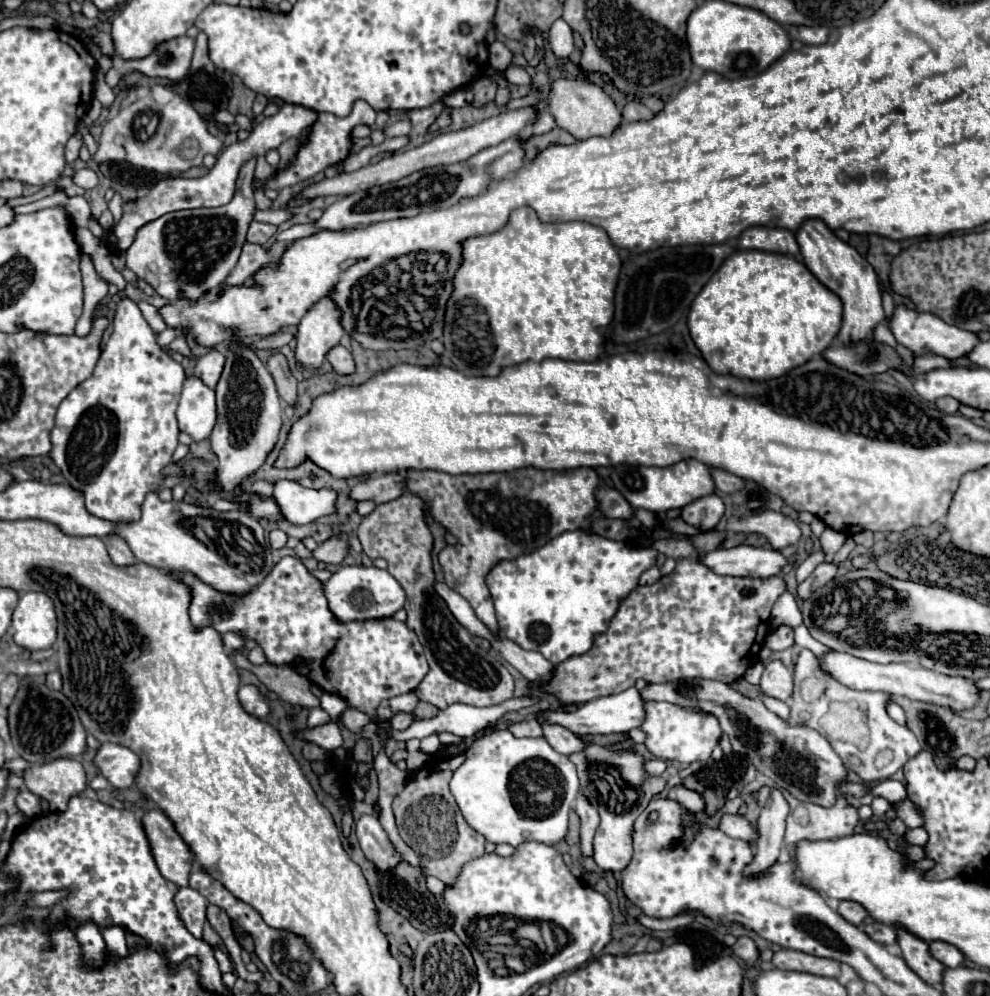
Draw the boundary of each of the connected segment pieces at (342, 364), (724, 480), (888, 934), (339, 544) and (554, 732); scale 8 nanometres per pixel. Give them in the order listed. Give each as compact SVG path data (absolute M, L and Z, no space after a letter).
M336 345L332 347L328 353L326 353L326 359L332 363L334 371L346 375L346 373L352 373L354 371L354 359L350 355L350 351L342 345Z
M710 467L710 473L712 473L712 479L714 479L714 485L718 491L722 493L734 493L734 491L740 491L744 487L744 481L724 469L718 469L718 467Z
M864 925L864 931L870 935L870 939L882 943L882 945L892 945L896 943L896 937L898 937L898 929L896 927L876 927L876 925Z
M340 535L340 537L330 537L326 543L316 547L312 551L312 557L316 561L324 561L324 563L336 565L336 563L342 563L346 553L348 553L348 543L346 543L346 537Z
M538 719L538 723L542 725L542 733L544 733L544 739L562 755L570 755L574 751L580 751L584 749L584 741L578 739L572 731L568 731L566 727L562 725L552 725L552 723L546 723L546 719Z

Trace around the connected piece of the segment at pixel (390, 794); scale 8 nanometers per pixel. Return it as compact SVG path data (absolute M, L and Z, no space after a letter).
M384 749L376 755L374 759L374 771L378 777L378 785L380 785L380 793L378 793L378 803L380 803L380 823L384 827L384 831L388 833L390 841L394 843L394 847L398 849L398 853L414 867L420 867L420 859L418 855L406 847L406 843L402 841L402 837L398 835L396 823L394 823L394 813L392 813L392 799L402 791L402 787L406 785L408 773L400 771L384 753Z

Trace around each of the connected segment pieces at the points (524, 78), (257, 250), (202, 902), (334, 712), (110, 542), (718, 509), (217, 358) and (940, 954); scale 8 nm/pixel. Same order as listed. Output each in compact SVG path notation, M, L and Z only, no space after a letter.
M508 67L506 69L506 79L510 83L518 83L518 85L532 85L532 77L522 67Z
M246 242L236 269L228 275L224 285L248 285L252 283L252 277L256 271L266 267L270 269L278 267L280 257L282 257L282 251L278 249L270 249L270 253L266 253L261 245Z
M182 887L176 893L174 901L176 901L180 919L184 921L186 929L194 937L200 939L202 937L202 927L206 923L206 907L208 907L208 901L198 891L194 891L192 887Z
M324 692L320 698L321 707L330 715L331 719L338 723L340 715L344 709L348 706L347 703L338 695L332 695L332 693Z
M110 537L104 541L108 553L110 553L110 559L114 565L118 567L126 567L126 565L136 565L138 559L134 559L134 553L130 551L128 543L120 537Z
M716 493L704 495L702 499L696 499L682 509L682 519L694 527L700 527L702 531L714 529L722 515L724 515L724 503Z
M210 349L206 355L196 359L194 375L200 377L208 387L214 389L222 375L222 367L224 367L224 355L218 349Z
M930 941L928 949L930 949L930 955L934 955L934 959L938 959L940 963L944 963L946 967L958 967L964 961L962 953L954 945L950 945L950 943Z

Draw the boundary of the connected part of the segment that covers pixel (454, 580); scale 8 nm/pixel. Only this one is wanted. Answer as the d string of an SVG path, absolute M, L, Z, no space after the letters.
M528 467L528 469L518 469L518 471L512 471L512 473L484 473L484 475L448 475L448 473L442 473L442 471L408 471L408 491L424 497L430 507L432 507L432 517L434 521L438 521L440 525L444 525L460 543L462 547L462 557L452 557L452 561L440 561L442 563L442 569L444 569L444 577L446 577L446 585L452 587L456 593L460 593L464 599L468 599L468 603L472 605L472 609L476 611L478 619L488 625L492 631L498 631L498 625L496 625L496 617L494 617L494 605L492 605L492 599L490 599L490 591L486 587L486 575L490 573L490 569L494 565L498 565L500 561L506 561L506 559L516 559L518 555L526 555L526 553L532 553L536 551L538 547L546 545L550 539L558 537L560 533L564 531L574 531L578 529L588 515L592 515L598 507L596 503L596 497L594 497L594 489L600 487L600 477L596 475L594 469L590 467L578 467L578 469L568 469L568 471L536 471L534 467Z

